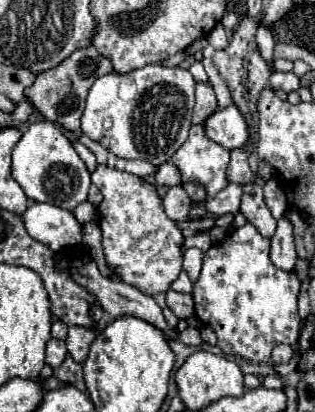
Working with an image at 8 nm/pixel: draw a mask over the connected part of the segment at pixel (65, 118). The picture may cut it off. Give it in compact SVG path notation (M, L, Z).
M92 45L74 51L68 59L64 59L58 67L48 69L44 73L36 75L36 81L32 87L26 89L26 99L48 119L54 123L60 123L64 129L70 129L74 133L80 133L80 117L84 113L86 95L90 91L90 85L106 75L112 73L114 67L106 57L102 57Z

